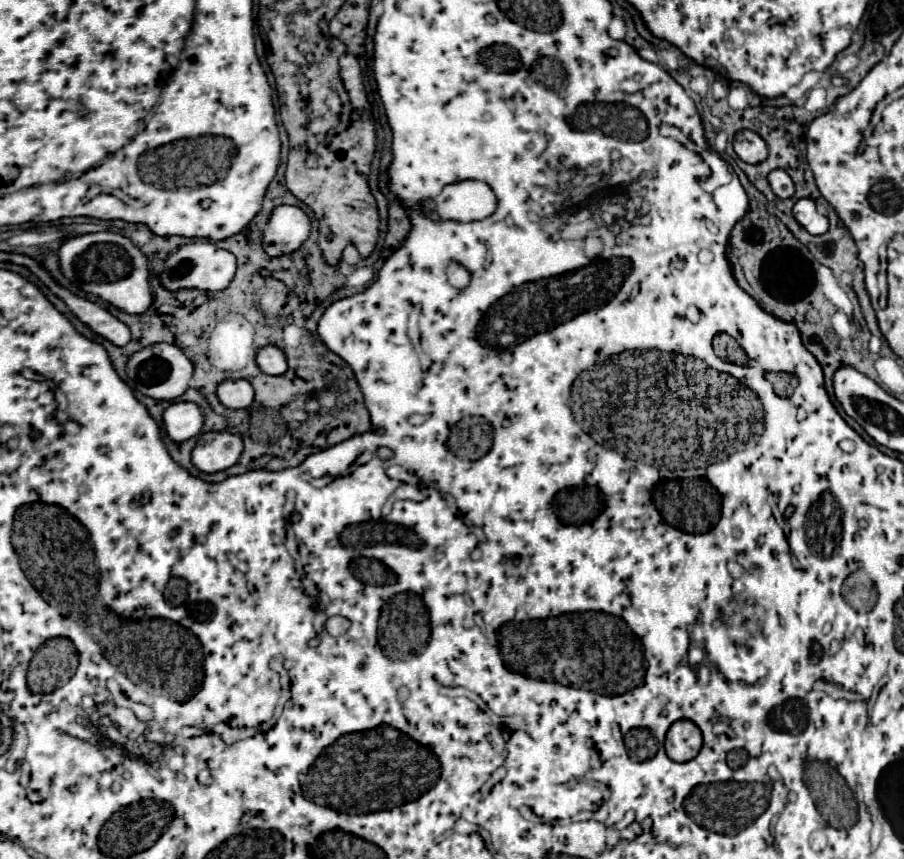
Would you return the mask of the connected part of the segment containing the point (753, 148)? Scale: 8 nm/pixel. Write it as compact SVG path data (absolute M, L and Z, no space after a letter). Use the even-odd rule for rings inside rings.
M752 130L738 132L734 136L732 144L734 144L734 152L738 154L738 158L744 160L746 164L758 164L758 162L766 160L766 156L768 156L766 142Z

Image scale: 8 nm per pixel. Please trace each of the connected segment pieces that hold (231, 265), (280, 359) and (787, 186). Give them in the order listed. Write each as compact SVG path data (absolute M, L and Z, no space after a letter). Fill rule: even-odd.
M190 242L180 246L178 250L170 252L164 260L164 270L158 274L162 288L168 292L178 292L184 288L198 288L198 290L224 290L236 272L236 258L216 248L210 242Z
M264 346L256 352L256 366L260 368L262 374L278 376L278 374L286 372L286 358L284 358L280 348Z
M772 170L768 174L768 182L770 182L770 188L772 192L778 196L778 198L792 198L794 194L794 182L792 178L784 172L784 170Z

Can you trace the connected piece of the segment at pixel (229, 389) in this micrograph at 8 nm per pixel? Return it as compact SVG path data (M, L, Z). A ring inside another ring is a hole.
M226 378L216 386L216 396L222 406L230 410L240 410L240 408L250 408L254 400L254 390L248 380Z

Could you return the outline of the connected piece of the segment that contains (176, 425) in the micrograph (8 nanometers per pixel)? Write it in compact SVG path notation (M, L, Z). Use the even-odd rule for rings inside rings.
M192 402L170 404L164 410L162 420L164 420L164 430L166 430L168 438L174 442L184 442L184 440L196 436L204 424L202 410Z

